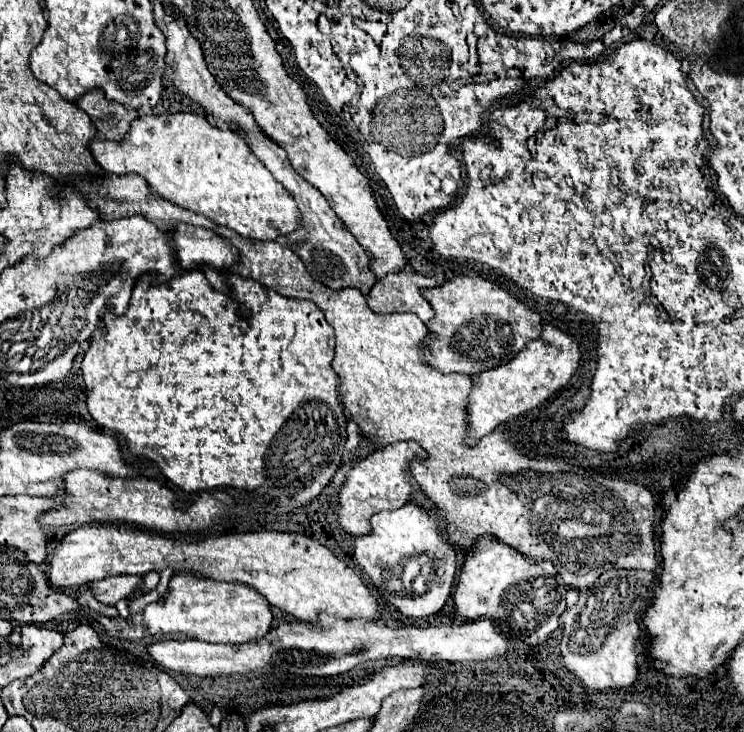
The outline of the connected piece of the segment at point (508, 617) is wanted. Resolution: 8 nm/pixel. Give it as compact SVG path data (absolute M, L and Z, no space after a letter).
M483 537L465 559L459 583L453 589L453 603L461 617L489 619L507 639L519 639L527 647L537 647L559 627L559 617L565 611L565 593L567 587L555 577L555 567L549 561L529 563L505 543Z

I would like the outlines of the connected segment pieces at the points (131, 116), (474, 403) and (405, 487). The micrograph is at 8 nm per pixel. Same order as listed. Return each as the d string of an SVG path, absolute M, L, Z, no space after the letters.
M103 91L85 93L77 101L77 107L91 117L91 121L99 131L99 137L107 137L109 141L117 141L117 143L125 139L131 123L139 119L137 111L127 111L123 105L107 101Z
M545 325L539 339L527 343L527 347L519 351L515 359L501 367L473 375L473 389L467 403L467 447L477 445L481 437L489 435L509 417L519 417L521 413L541 405L549 395L565 387L579 367L579 359L581 353L575 339L553 325Z
M387 445L379 451L373 451L363 461L359 461L347 473L345 485L339 493L339 509L337 509L339 525L347 533L361 537L371 531L371 525L369 525L371 515L385 509L393 511L403 507L411 495L411 485L407 479L407 463L419 461L419 459L423 459L423 449L419 445Z

